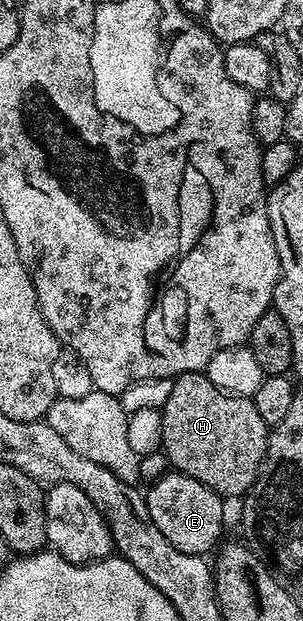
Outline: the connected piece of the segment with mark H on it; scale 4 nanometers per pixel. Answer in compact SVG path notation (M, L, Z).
M188 371L173 379L171 395L165 406L160 409L162 437L160 450L168 459L168 466L174 472L195 477L203 485L222 497L228 495L244 496L259 473L259 465L265 456L265 441L269 438L271 428L259 417L252 398L229 394L221 391L205 373Z

